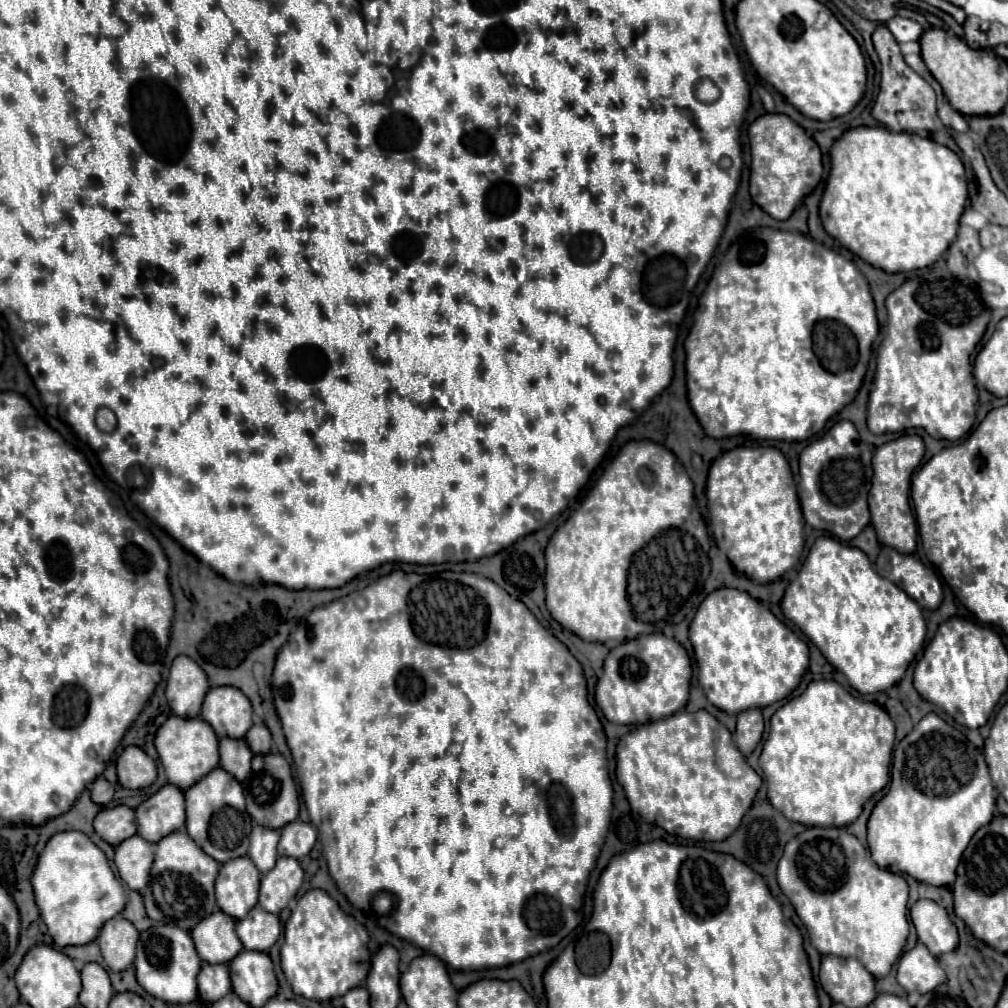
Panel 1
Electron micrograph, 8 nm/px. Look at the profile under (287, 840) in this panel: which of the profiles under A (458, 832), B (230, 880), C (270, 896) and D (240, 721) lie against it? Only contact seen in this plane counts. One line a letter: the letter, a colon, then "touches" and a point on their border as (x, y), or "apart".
A: touches (316, 830)
B: apart
C: touches (289, 856)
D: apart

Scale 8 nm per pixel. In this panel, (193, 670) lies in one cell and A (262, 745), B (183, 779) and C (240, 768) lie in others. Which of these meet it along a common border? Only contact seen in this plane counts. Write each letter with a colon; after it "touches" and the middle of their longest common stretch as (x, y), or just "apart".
A: apart
B: touches (184, 718)
C: apart

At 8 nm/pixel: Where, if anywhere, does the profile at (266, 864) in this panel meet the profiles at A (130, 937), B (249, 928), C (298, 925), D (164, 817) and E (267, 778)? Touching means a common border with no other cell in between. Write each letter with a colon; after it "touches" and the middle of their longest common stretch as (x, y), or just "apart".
A: apart
B: apart
C: apart
D: apart
E: touches (266, 826)

